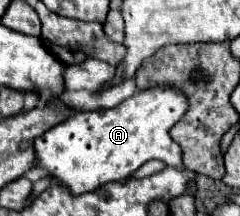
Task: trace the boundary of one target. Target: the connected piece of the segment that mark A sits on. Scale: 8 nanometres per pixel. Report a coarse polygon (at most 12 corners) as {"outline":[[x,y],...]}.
{"outline":[[179,89],[77,111],[35,139],[75,197],[151,159],[185,169]]}

